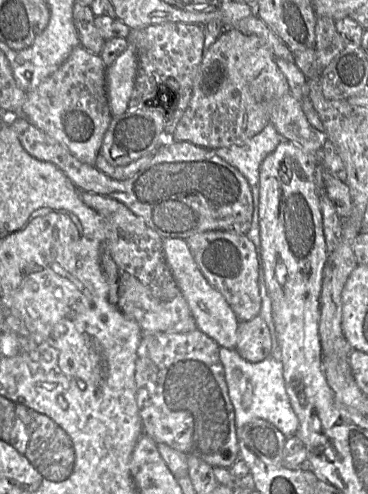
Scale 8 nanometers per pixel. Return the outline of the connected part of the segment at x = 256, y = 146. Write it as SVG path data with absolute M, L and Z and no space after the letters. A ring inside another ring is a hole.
M272 123L250 139L226 148L211 149L230 165L237 168L250 186L258 184L259 168L264 158L283 141Z

